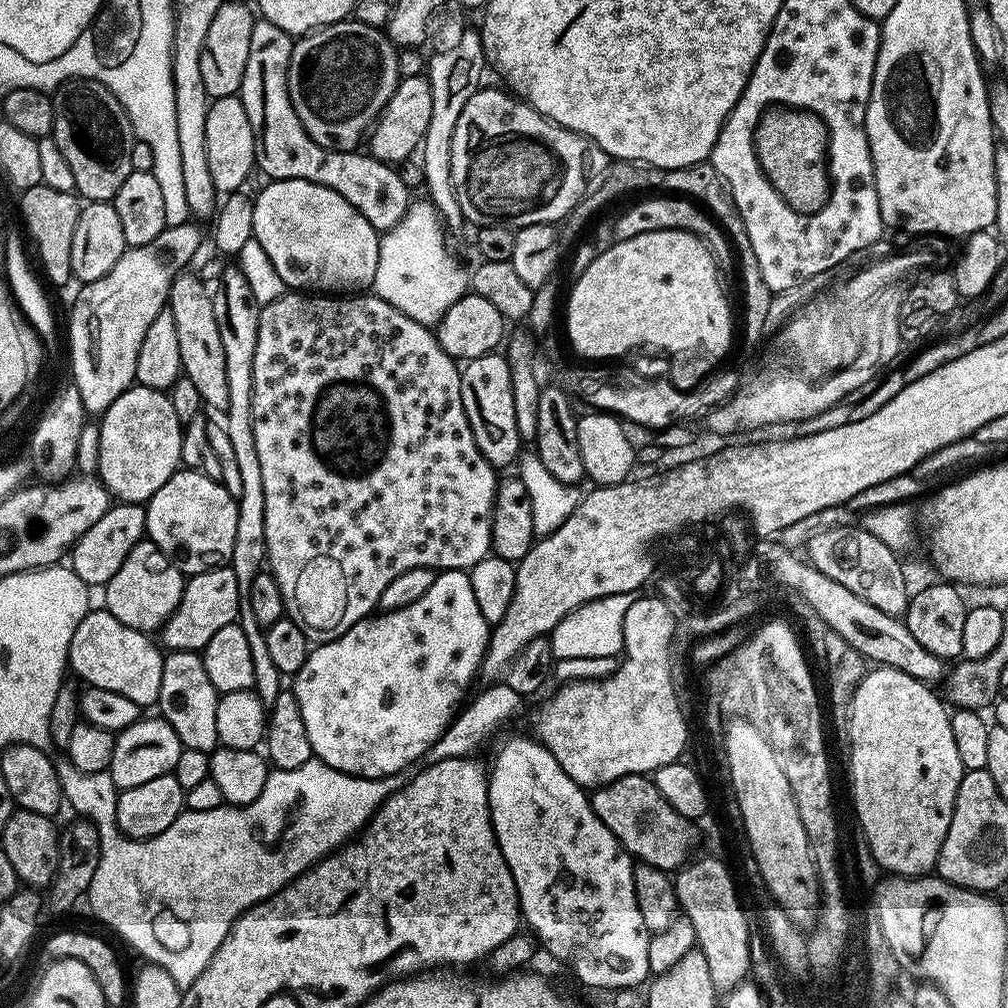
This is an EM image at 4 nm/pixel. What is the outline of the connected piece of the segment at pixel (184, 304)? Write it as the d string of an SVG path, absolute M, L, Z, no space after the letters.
M185 270L176 275L173 284L170 286L166 311L174 314L174 327L178 334L178 350L180 351L180 367L183 375L198 386L198 394L205 405L212 408L227 409L228 394L226 380L226 359L225 351L222 348L221 335L218 330L218 321L214 316L214 306L209 289L204 289L204 284L192 273L192 270Z

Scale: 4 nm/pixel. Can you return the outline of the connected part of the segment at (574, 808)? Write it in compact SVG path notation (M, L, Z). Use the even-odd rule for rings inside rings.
M525 734L525 736L512 736L509 740L501 742L500 749L492 760L492 768L490 764L488 772L488 805L496 841L502 850L502 858L506 858L506 866L510 866L510 874L518 890L520 915L523 923L532 927L531 935L538 941L539 947L543 951L545 948L558 963L565 964L588 988L639 989L639 984L643 985L650 976L650 954L648 953L650 934L646 930L646 922L642 922L642 914L638 914L638 898L634 894L634 860L618 842L618 838L614 838L614 834L606 830L602 818L594 814L589 793L581 788L578 782L574 782L574 778L570 778L566 770L562 770L558 758L554 758L554 754L550 754L550 750L546 750L544 744L531 735Z

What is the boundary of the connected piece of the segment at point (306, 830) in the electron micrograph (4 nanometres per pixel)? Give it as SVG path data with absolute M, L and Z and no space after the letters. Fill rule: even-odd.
M67 758L61 759L58 764L60 773L60 786L64 789L64 798L67 807L72 807L76 811L77 817L91 821L92 825L98 830L98 842L100 843L100 857L98 858L98 870L94 870L94 878L90 882L86 893L86 904L92 907L92 912L108 928L113 928L134 951L150 964L156 964L174 982L181 986L193 984L206 970L210 958L214 958L214 950L224 944L226 934L235 920L242 915L246 909L252 908L255 904L261 904L263 900L269 900L271 896L281 892L292 880L296 880L302 873L308 871L317 860L332 855L333 852L344 847L357 834L363 833L367 823L376 813L376 809L399 788L403 788L406 780L403 775L383 776L380 780L371 780L361 776L351 776L345 772L334 770L326 766L326 762L315 758L308 760L298 770L282 770L281 768L269 771L266 778L266 786L262 786L262 794L254 798L252 804L241 804L239 806L221 806L214 810L202 810L201 812L183 811L180 817L173 822L162 834L152 837L150 840L131 840L130 837L124 836L122 830L116 821L116 797L118 789L115 782L112 781L111 771L106 772L83 772L78 770Z

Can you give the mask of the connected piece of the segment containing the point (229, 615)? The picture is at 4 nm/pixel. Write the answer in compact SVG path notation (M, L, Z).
M221 566L189 575L174 614L170 614L163 626L163 647L173 652L200 652L210 642L210 638L214 638L222 626L233 623L238 614L238 583L231 567Z

